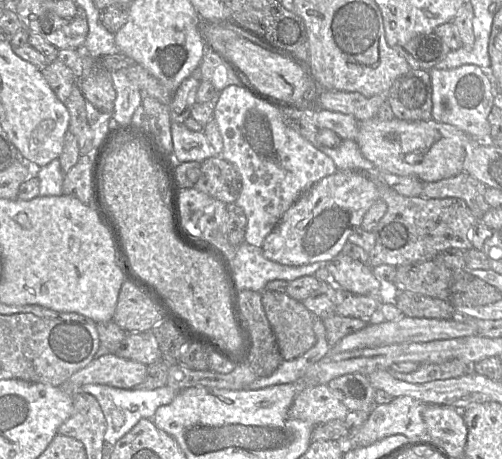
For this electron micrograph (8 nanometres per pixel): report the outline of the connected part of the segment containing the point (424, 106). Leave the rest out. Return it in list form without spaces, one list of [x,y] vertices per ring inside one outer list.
[[[411,69],[396,79],[388,91],[395,118],[404,121],[432,119],[432,83],[429,71]]]

